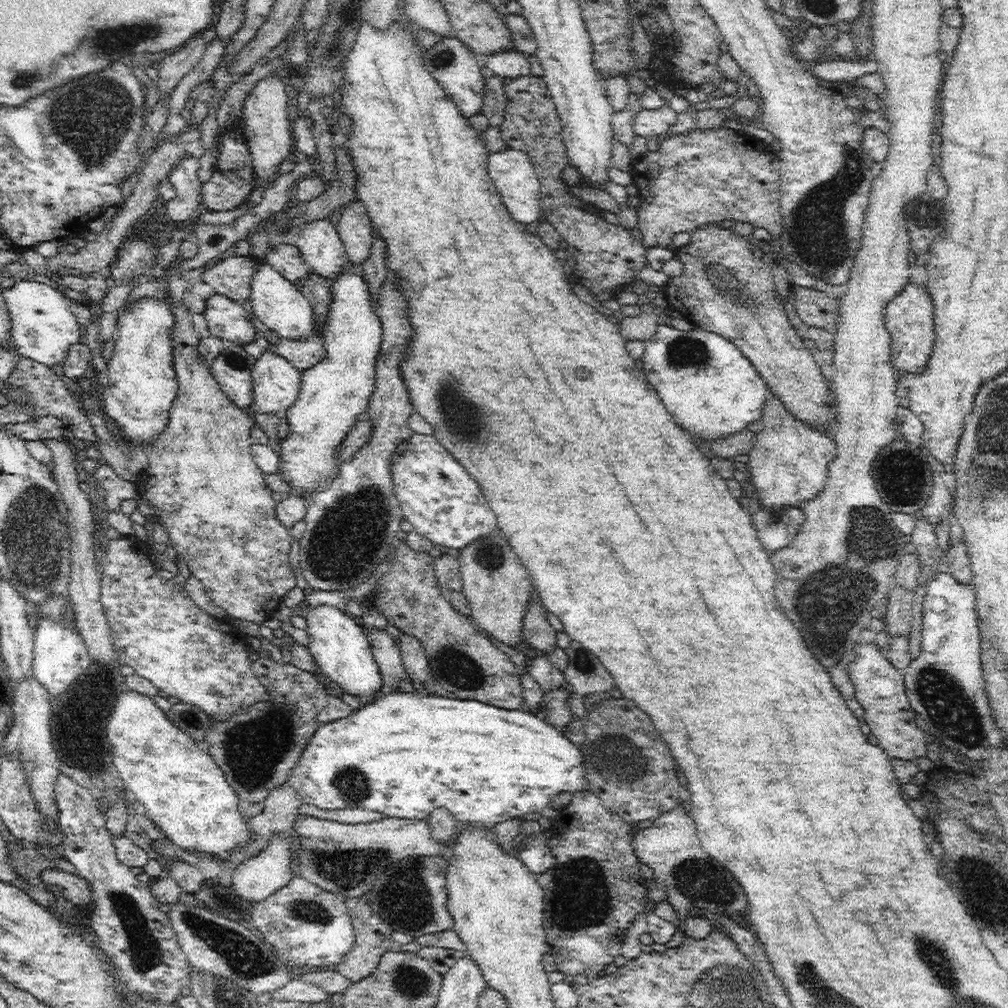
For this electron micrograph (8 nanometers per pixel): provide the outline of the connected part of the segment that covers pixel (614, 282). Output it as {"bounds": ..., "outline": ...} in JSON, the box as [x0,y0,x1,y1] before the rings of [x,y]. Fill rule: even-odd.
{"bounds":[500,75,648,300],"outline":[[[524,75],[517,77],[504,77],[503,87],[506,95],[506,112],[500,129],[502,138],[512,150],[523,150],[530,157],[538,175],[541,188],[541,210],[545,214],[546,220],[560,233],[562,241],[568,244],[568,251],[576,258],[574,273],[581,278],[580,284],[590,288],[593,296],[598,300],[615,299],[618,292],[626,286],[631,285],[632,281],[640,274],[644,266],[648,265],[647,250],[643,243],[630,236],[627,229],[619,225],[612,225],[604,221],[598,214],[594,215],[592,210],[596,206],[582,201],[572,194],[570,186],[562,181],[562,170],[569,166],[568,155],[563,141],[563,130],[561,121],[555,108],[555,103],[551,97],[551,92],[547,87],[546,81],[541,76]]]}

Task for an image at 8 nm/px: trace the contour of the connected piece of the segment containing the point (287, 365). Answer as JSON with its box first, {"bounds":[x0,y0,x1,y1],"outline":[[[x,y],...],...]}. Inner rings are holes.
{"bounds":[249,349,301,421],"outline":[[[271,349],[261,350],[261,356],[255,360],[253,366],[253,404],[249,410],[275,414],[284,421],[286,410],[294,404],[301,389],[301,371],[283,356],[272,352]]]}

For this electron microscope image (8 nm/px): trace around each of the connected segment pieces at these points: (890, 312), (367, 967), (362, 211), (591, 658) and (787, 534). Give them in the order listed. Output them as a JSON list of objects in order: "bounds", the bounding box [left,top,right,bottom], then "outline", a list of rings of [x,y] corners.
[{"bounds":[885,282,935,374],"outline":[[[910,282],[906,284],[886,305],[885,327],[891,338],[892,365],[898,374],[922,372],[930,360],[935,341],[934,305],[926,288]]]},{"bounds":[335,896,396,982],"outline":[[[367,896],[345,898],[345,905],[352,919],[355,940],[351,950],[335,968],[337,972],[344,975],[349,982],[358,982],[358,980],[367,978],[376,971],[382,956],[386,954],[386,952],[393,950],[396,943],[392,938],[392,928],[384,923],[379,914],[376,914],[372,910]]]},{"bounds":[336,200,374,265],"outline":[[[356,200],[342,208],[336,230],[346,248],[348,260],[362,265],[366,257],[370,257],[374,240],[366,207]]]},{"bounds":[563,640,615,696],"outline":[[[572,640],[565,651],[568,664],[563,674],[572,691],[588,696],[595,692],[612,692],[615,689],[608,669],[604,668],[602,661],[591,650]]]},{"bounds":[751,508,806,552],"outline":[[[799,508],[761,509],[756,514],[751,514],[751,518],[758,538],[768,552],[785,548],[806,522],[804,513]]]}]

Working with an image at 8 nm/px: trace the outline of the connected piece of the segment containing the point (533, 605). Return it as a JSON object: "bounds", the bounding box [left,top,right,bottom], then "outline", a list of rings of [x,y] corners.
{"bounds":[522,600,557,654],"outline":[[[534,600],[528,603],[526,614],[522,618],[523,640],[542,654],[548,654],[557,647],[557,632],[546,619],[546,612],[544,605]]]}

